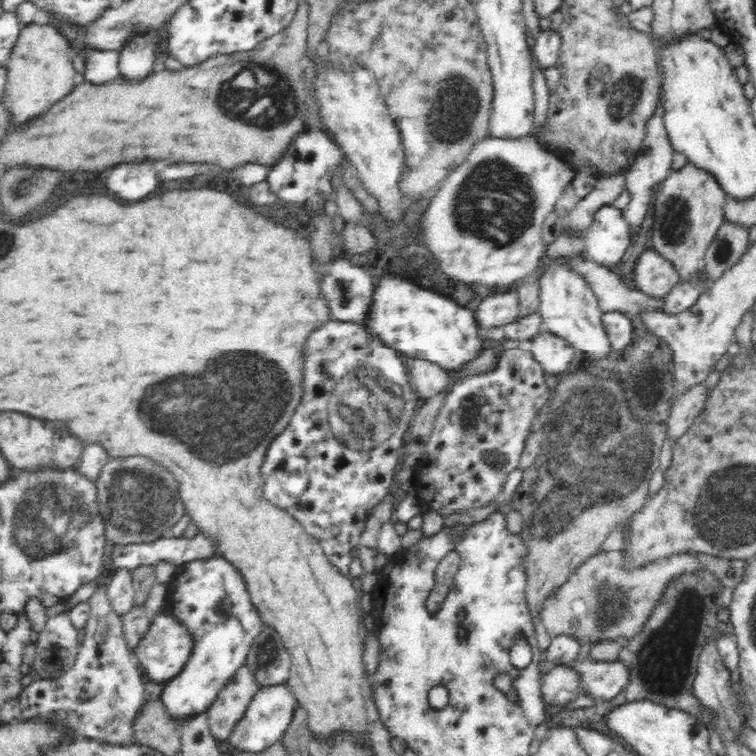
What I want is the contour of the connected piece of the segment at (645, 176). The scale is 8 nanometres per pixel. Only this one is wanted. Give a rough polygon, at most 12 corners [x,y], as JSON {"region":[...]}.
{"region":[[658,106],[644,150],[626,175],[631,199],[623,218],[631,239],[658,186],[672,171],[675,151]]}

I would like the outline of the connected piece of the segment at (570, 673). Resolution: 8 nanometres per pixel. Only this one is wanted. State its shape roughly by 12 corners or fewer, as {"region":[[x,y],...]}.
{"region":[[551,665],[541,675],[547,705],[584,695],[581,674],[572,665]]}

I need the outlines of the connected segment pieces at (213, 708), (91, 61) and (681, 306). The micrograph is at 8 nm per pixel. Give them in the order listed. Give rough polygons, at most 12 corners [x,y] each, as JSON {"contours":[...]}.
{"contours":[[[246,664],[208,707],[215,739],[226,740],[261,686]],[[81,40],[72,51],[84,55],[80,79],[105,84],[121,73],[118,50],[100,50]],[[704,272],[695,285],[675,284],[660,311],[680,314],[707,289]]]}

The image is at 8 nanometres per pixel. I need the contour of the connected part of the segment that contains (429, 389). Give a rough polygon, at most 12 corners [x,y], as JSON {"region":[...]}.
{"region":[[410,360],[411,386],[425,399],[442,393],[451,372],[428,360]]}

